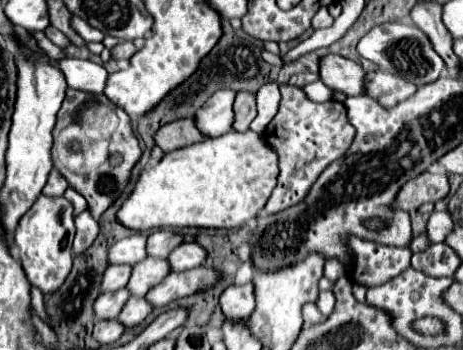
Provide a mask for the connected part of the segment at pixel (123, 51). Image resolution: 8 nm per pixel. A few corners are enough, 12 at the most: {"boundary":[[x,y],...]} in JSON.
{"boundary":[[121,41],[111,49],[113,59],[131,59],[137,49]]}

